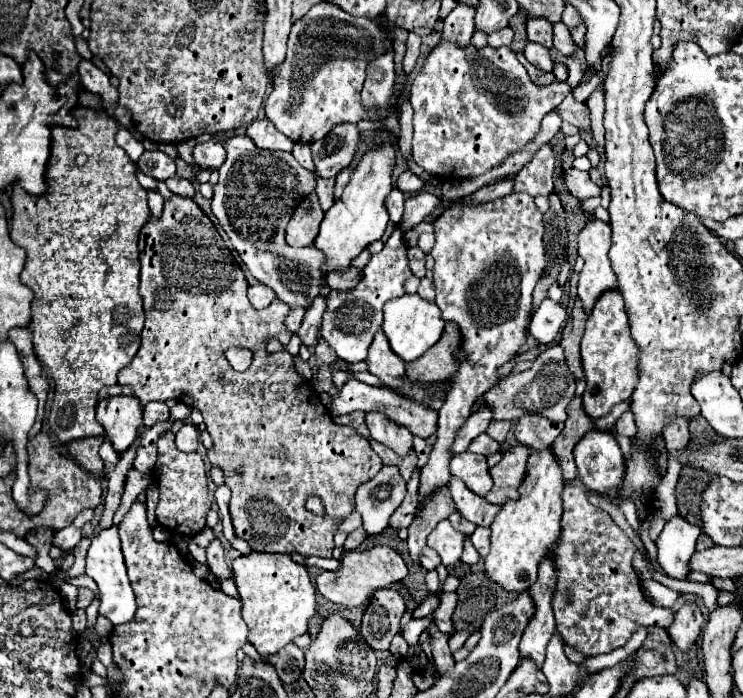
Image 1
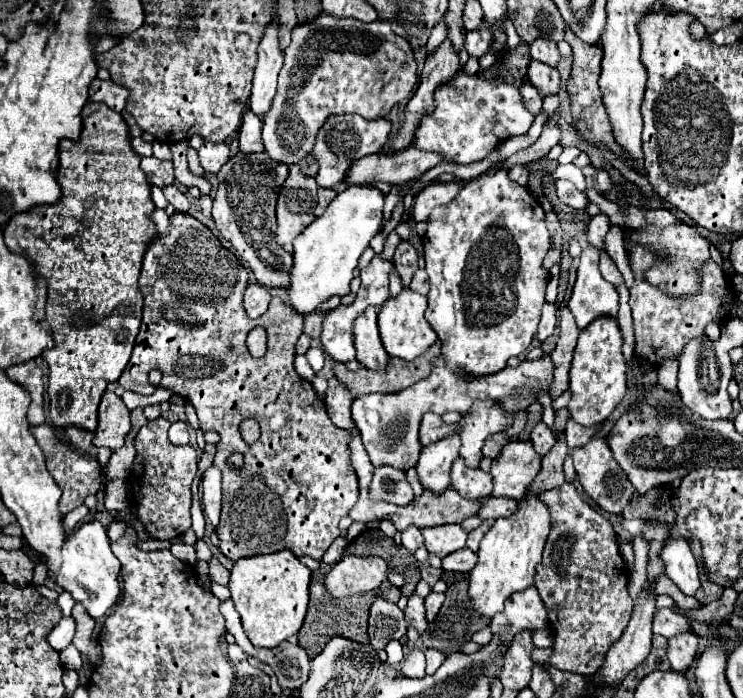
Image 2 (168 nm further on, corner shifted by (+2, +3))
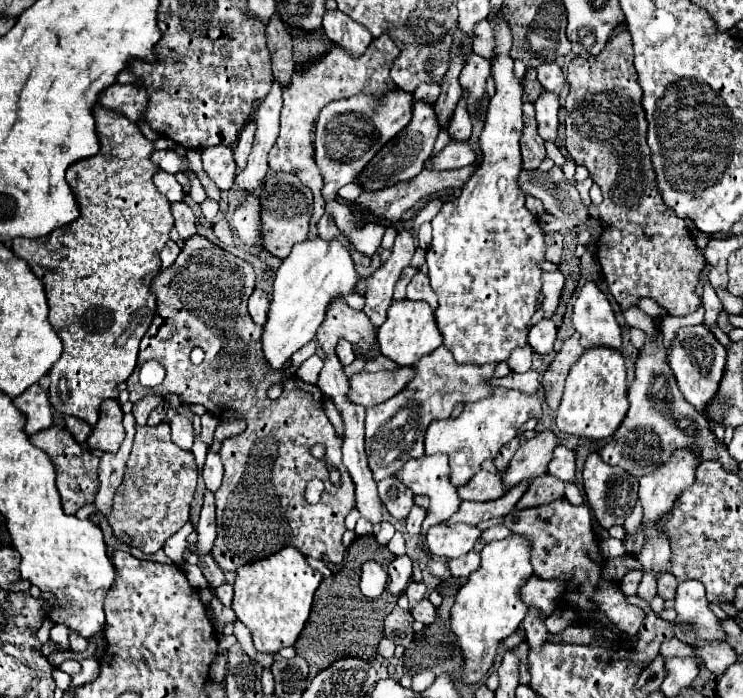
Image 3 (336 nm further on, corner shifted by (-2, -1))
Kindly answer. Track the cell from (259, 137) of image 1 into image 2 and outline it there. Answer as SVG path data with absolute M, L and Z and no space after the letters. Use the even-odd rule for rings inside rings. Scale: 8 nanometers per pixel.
M246 111L242 117L240 131L238 131L238 141L240 141L238 147L242 153L264 151L260 131L262 131L262 121L258 121L258 117L254 117L250 111Z

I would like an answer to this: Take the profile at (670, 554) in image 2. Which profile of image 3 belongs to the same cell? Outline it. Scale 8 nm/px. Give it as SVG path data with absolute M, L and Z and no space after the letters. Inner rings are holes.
M684 581L676 589L676 621L684 631L676 631L676 637L682 643L698 641L724 641L724 631L718 625L718 619L708 609L706 591L700 581Z

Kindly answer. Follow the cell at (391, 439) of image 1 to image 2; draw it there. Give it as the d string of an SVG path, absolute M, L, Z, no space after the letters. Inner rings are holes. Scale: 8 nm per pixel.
M438 355L436 363L432 365L432 371L426 379L410 385L404 391L390 393L390 395L362 395L354 399L352 405L352 419L356 427L360 429L362 443L370 455L370 461L374 467L394 467L408 471L414 461L418 459L418 453L422 449L418 441L418 427L422 421L422 415L432 413L446 413L446 411L458 411L464 415L474 399L492 399L498 401L504 409L510 411L526 411L530 403L536 403L536 399L544 393L548 393L550 381L552 381L552 361L550 355L536 361L522 361L518 367L504 367L502 371L486 377L470 377L464 375L462 369L452 369L444 363L444 357Z

